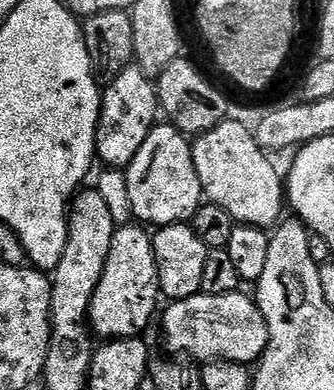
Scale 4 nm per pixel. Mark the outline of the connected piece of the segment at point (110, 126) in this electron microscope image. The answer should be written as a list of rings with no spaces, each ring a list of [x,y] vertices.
[[[129,66],[102,92],[100,121],[96,131],[96,155],[99,163],[104,163],[102,165],[109,169],[127,169],[157,123],[158,97],[155,83],[137,66]]]

